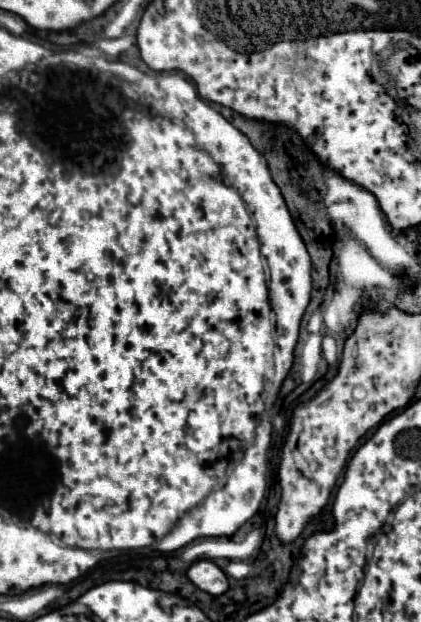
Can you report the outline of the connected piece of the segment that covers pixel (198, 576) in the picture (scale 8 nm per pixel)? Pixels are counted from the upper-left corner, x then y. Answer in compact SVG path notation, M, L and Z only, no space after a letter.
M197 560L187 570L189 580L203 592L219 596L227 590L227 576L225 572L211 560Z

